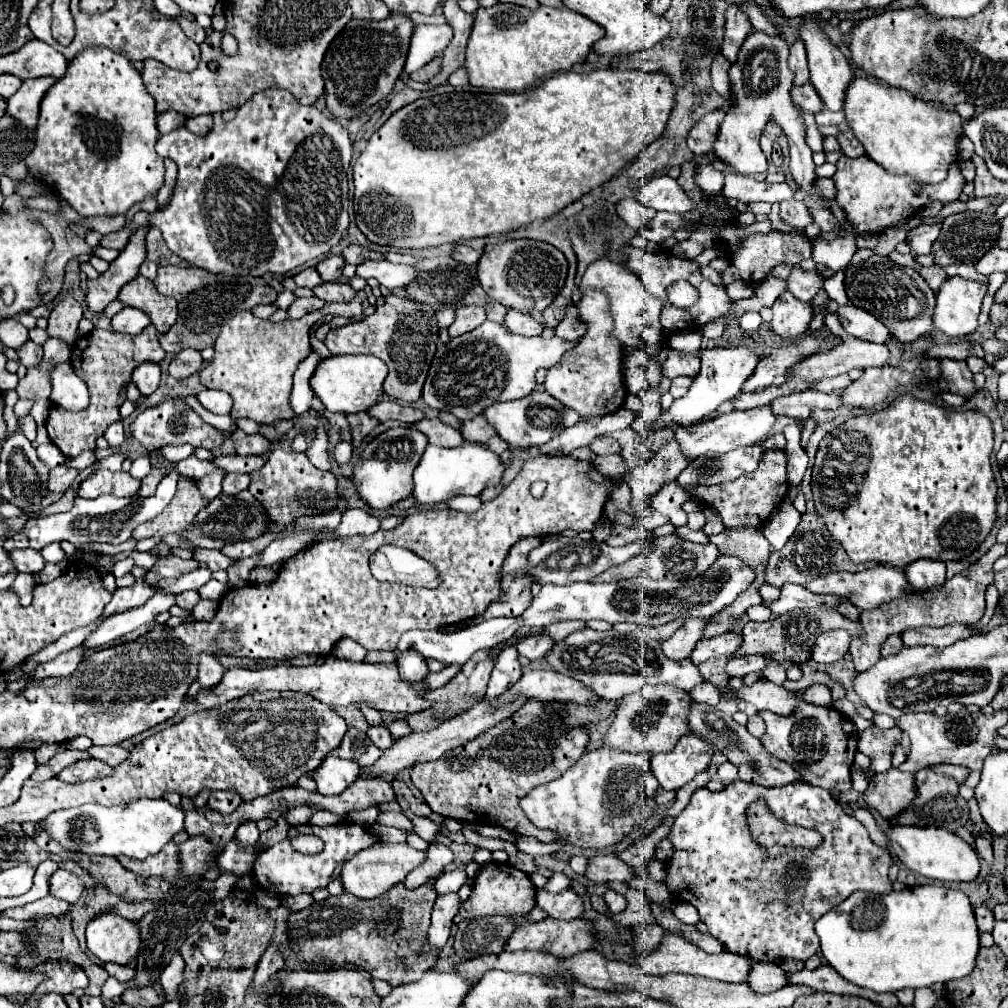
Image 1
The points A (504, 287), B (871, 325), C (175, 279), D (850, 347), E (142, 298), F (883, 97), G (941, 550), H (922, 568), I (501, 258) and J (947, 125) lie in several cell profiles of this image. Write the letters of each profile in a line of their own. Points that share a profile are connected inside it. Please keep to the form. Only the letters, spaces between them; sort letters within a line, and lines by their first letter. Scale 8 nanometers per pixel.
A I
B
C
D
E
F J
G
H

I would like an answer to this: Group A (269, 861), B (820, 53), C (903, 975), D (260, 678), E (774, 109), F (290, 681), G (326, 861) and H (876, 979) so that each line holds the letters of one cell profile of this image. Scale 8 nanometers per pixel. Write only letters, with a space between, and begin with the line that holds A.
A G
B
C H
D F
E

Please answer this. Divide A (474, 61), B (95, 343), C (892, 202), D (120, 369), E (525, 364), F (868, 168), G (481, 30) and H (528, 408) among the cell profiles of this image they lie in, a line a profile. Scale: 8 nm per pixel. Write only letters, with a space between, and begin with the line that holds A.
A G
B D
C F
E
H

